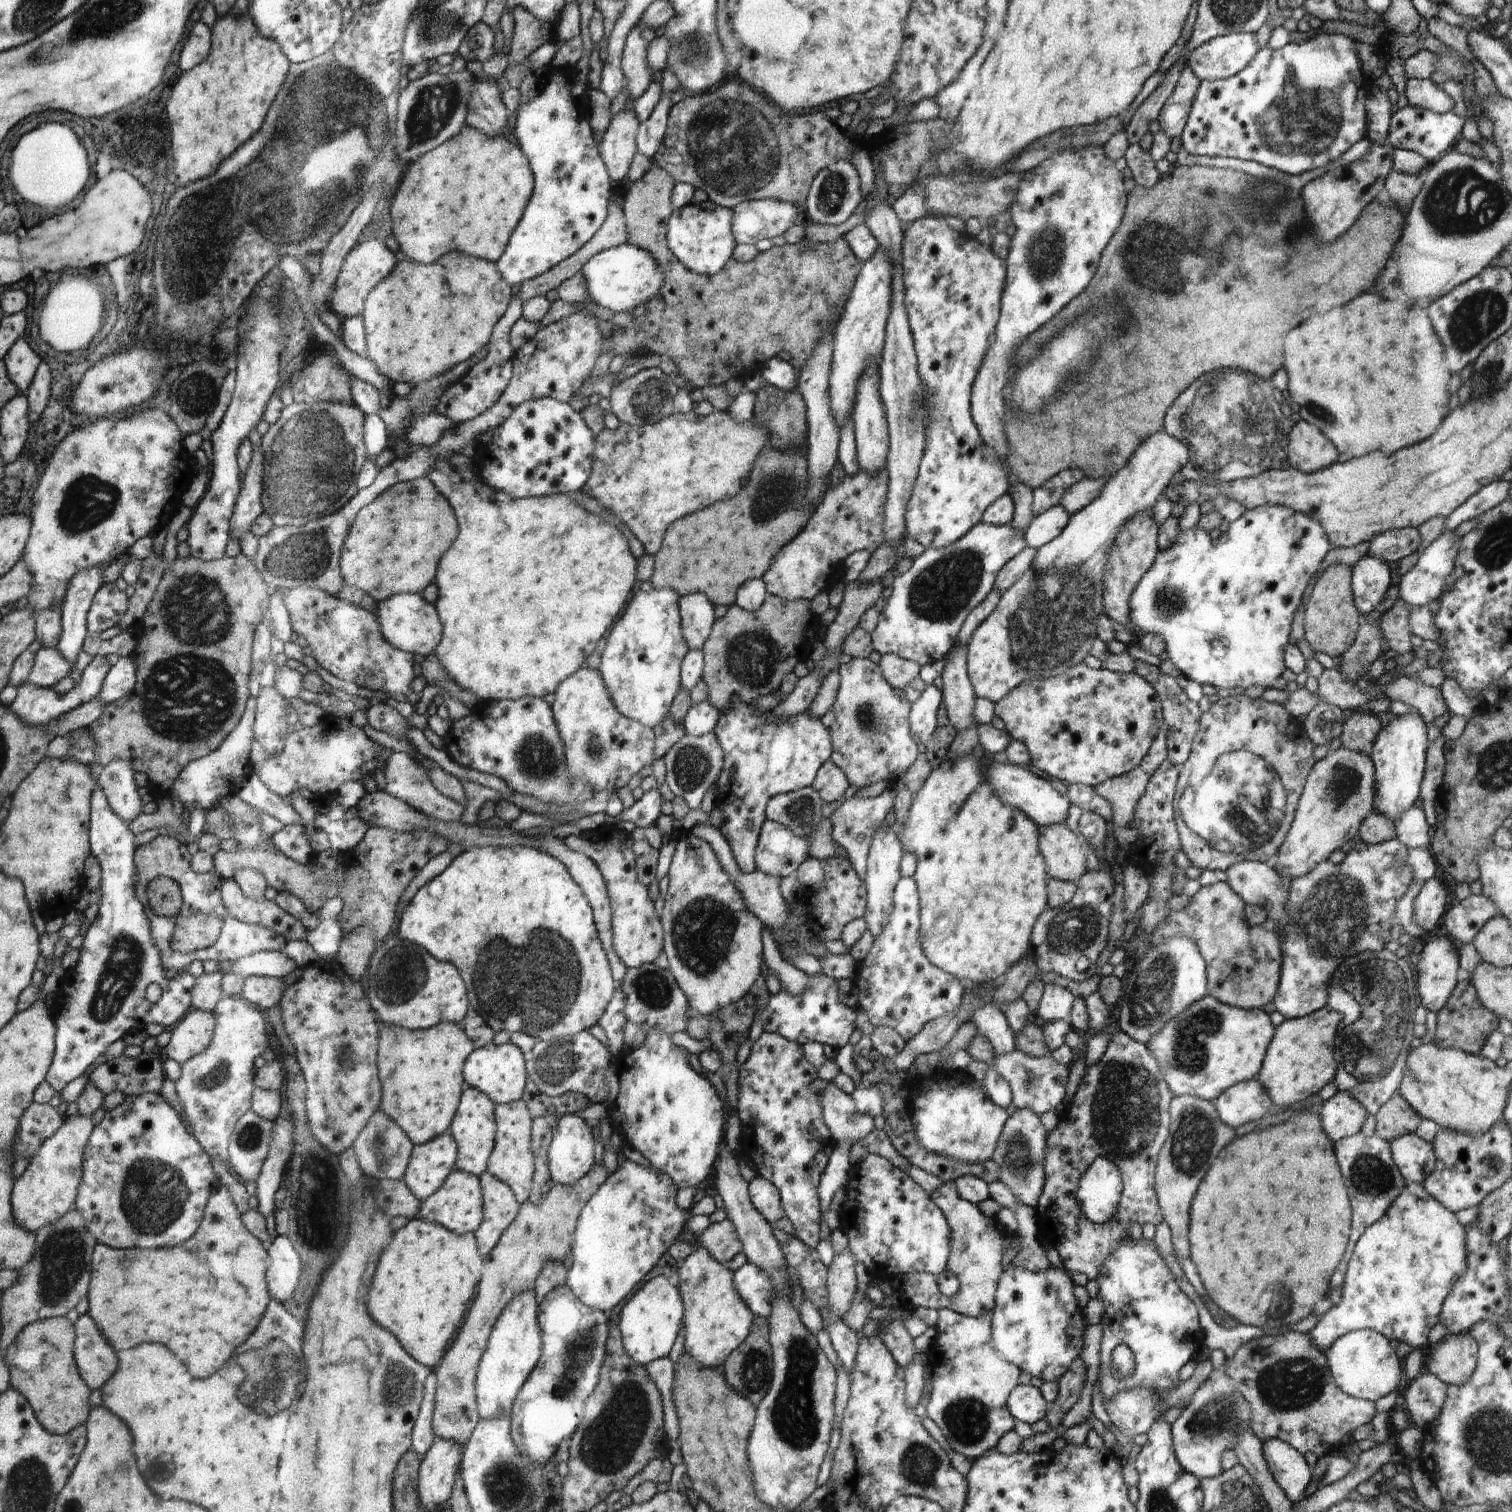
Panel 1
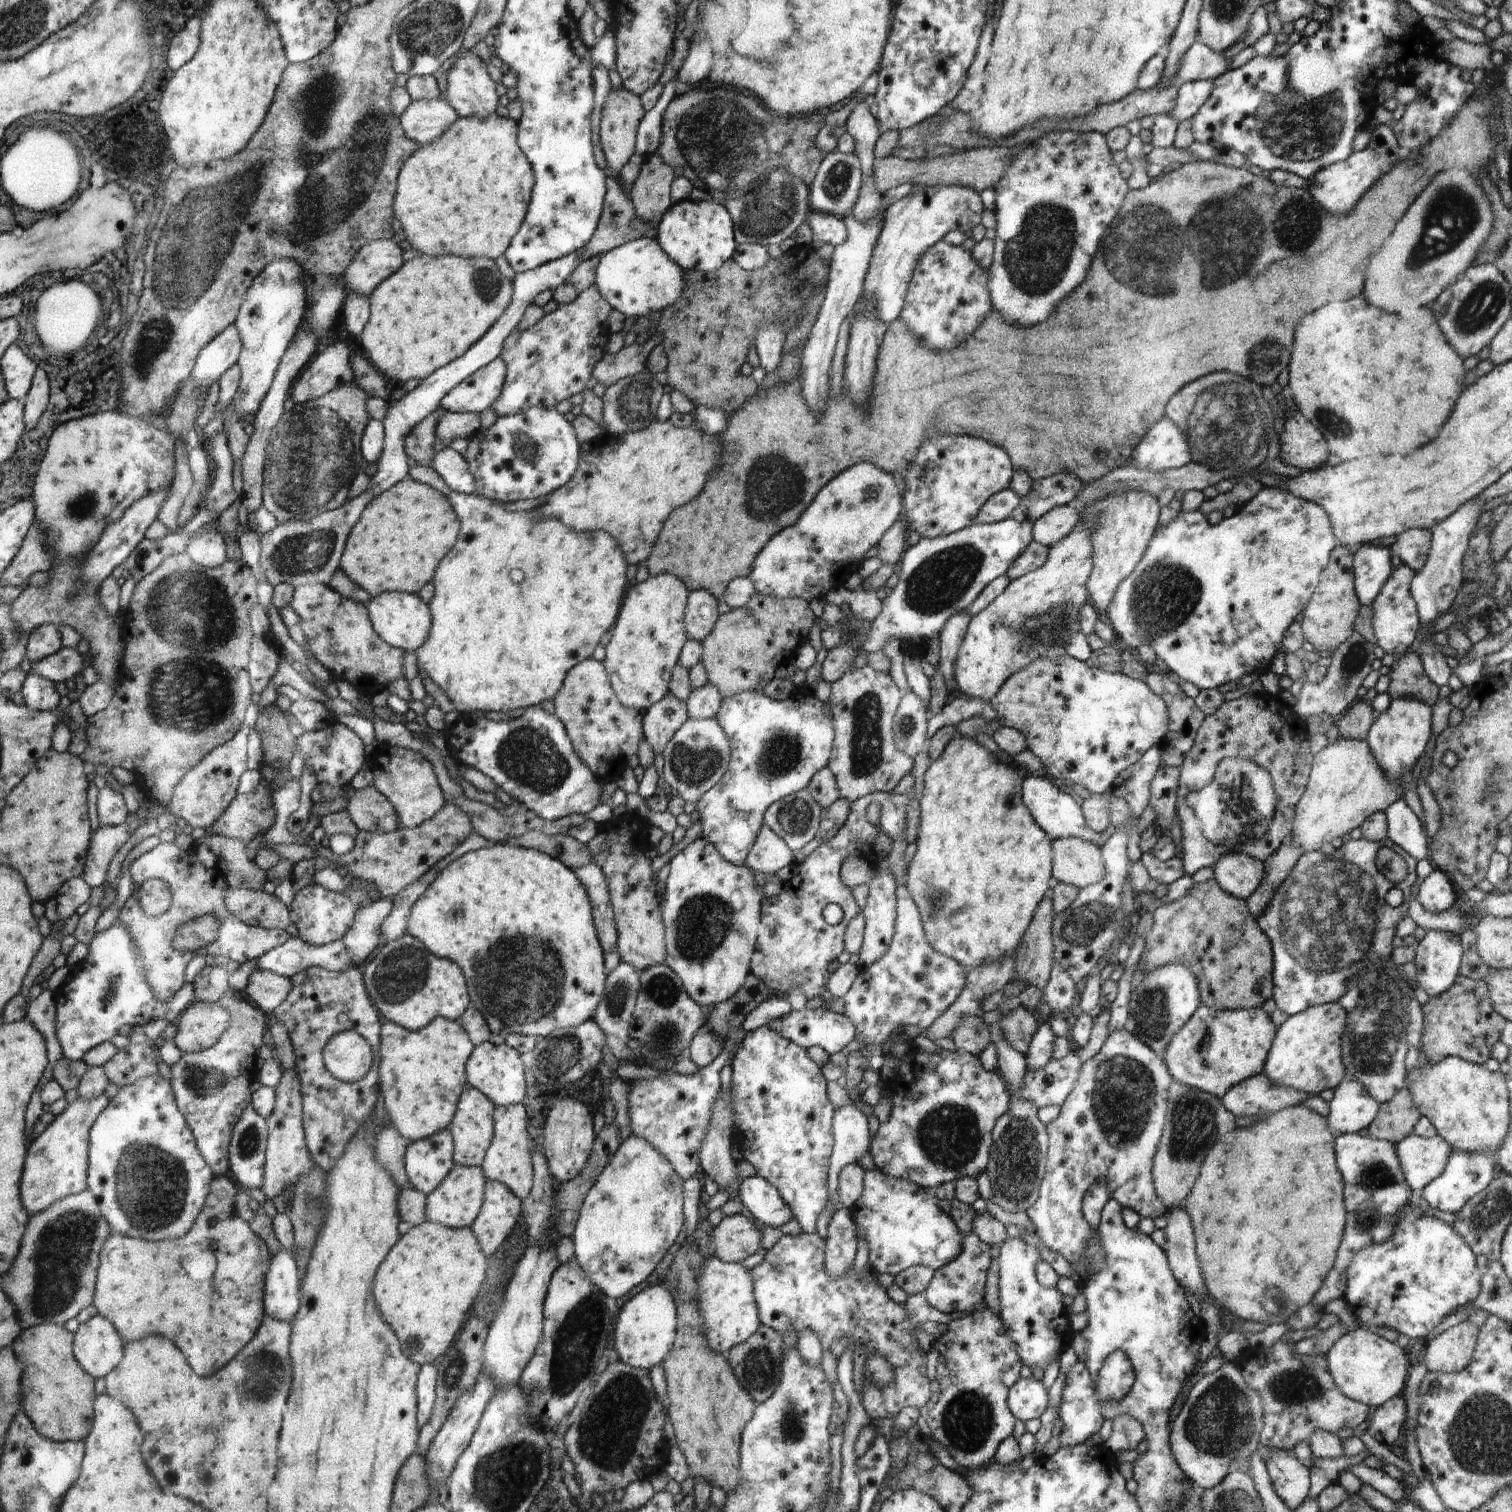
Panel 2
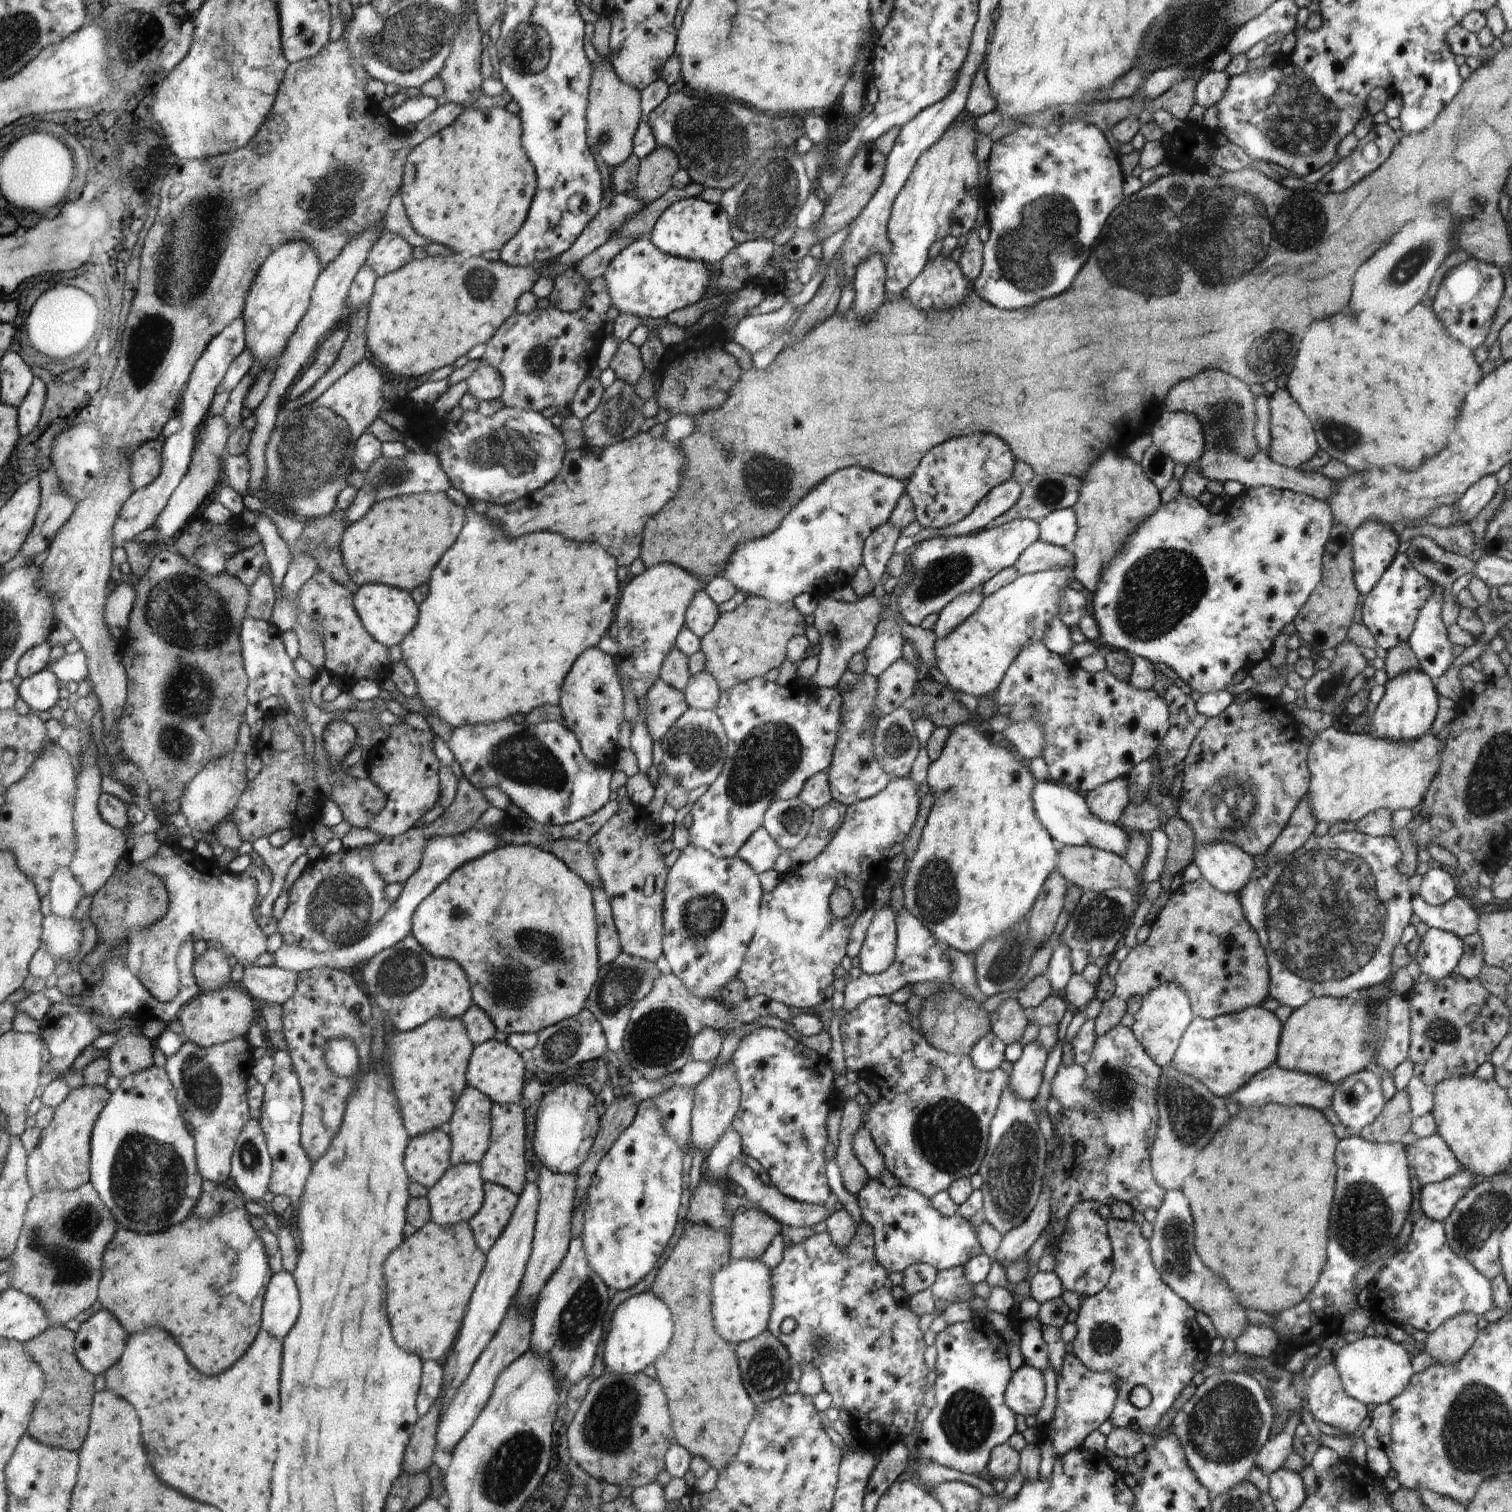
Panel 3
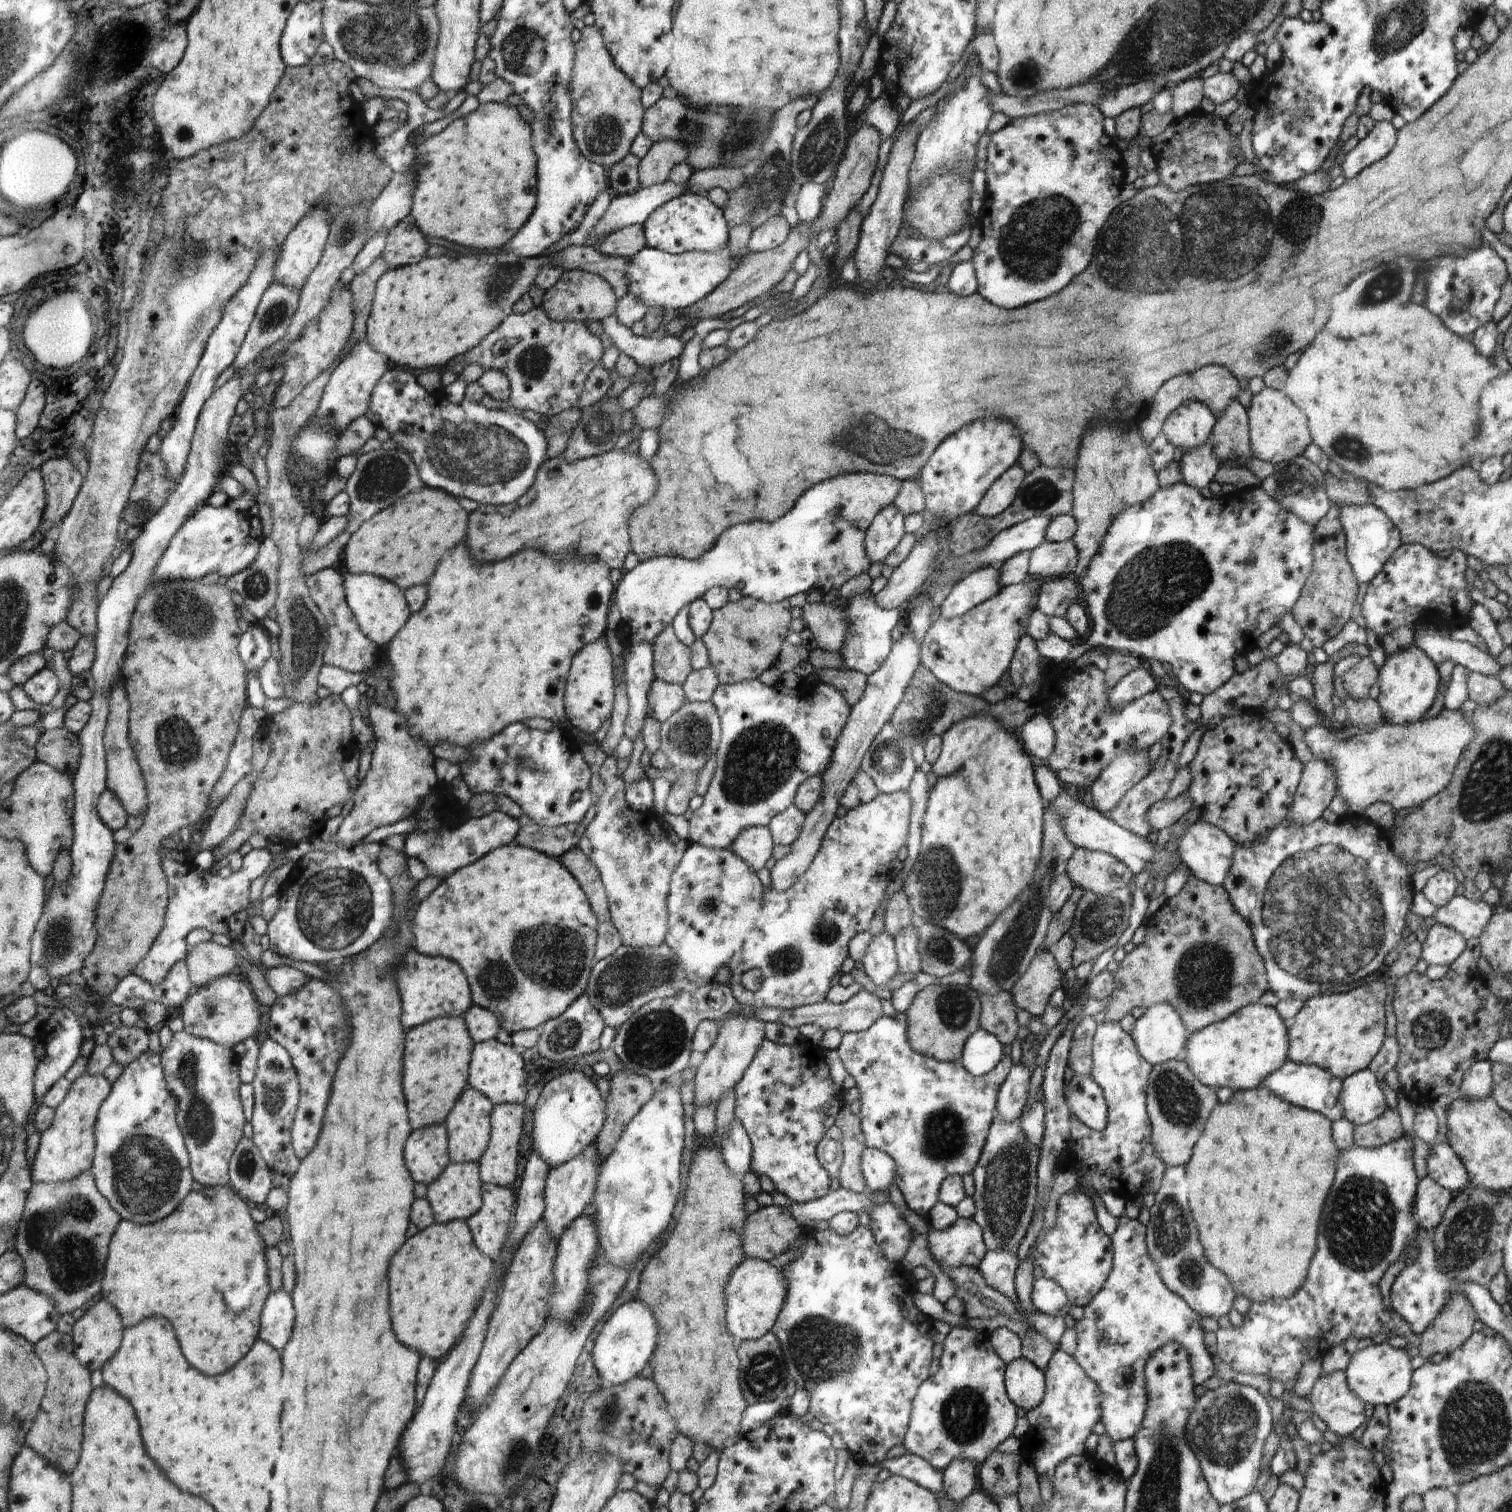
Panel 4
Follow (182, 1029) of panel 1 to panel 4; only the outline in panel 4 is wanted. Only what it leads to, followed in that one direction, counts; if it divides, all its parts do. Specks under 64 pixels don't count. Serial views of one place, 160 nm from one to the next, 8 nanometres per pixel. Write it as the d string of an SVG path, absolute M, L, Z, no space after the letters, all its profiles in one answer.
M231 973L216 977L216 980L208 986L195 990L190 1000L185 1004L182 1013L186 1030L194 1036L215 1040L218 1044L225 1045L229 1049L238 1042L252 1037L258 1028L260 1020L260 1008L258 1002L248 988L244 979L238 980Z

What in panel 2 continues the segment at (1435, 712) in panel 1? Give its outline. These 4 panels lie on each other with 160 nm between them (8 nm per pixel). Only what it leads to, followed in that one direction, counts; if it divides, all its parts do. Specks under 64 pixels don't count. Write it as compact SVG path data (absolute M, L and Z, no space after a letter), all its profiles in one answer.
M1406 651L1393 662L1390 669L1390 684L1386 691L1392 699L1416 697L1431 707L1436 704L1439 686L1426 676L1417 653Z

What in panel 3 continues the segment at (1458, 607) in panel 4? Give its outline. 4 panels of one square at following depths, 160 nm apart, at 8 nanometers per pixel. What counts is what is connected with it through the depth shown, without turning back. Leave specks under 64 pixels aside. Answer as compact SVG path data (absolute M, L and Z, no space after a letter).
M1397 553L1376 586L1365 595L1360 612L1363 616L1362 623L1372 632L1377 646L1389 651L1398 643L1408 641L1422 605L1433 596L1433 584L1411 565L1406 553Z

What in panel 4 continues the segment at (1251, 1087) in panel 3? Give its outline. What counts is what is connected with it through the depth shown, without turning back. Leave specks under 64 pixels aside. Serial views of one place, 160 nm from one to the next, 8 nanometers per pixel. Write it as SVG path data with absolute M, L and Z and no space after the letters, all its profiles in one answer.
M1287 1060L1278 1070L1269 1074L1261 1086L1268 1087L1270 1092L1280 1096L1282 1100L1288 1100L1290 1104L1296 1104L1296 1106L1327 1116L1332 1122L1340 1120L1344 1116L1344 1109L1340 1102L1343 1081L1316 1065Z

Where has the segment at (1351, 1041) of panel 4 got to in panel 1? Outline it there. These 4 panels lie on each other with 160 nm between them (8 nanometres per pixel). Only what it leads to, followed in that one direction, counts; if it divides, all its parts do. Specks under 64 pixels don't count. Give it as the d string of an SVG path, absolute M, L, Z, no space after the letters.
M1326 1007L1295 1019L1284 1019L1268 1045L1258 1079L1268 1093L1273 1107L1290 1106L1312 1098L1323 1086L1334 1081L1337 1062L1333 1055L1337 1031L1343 1016Z

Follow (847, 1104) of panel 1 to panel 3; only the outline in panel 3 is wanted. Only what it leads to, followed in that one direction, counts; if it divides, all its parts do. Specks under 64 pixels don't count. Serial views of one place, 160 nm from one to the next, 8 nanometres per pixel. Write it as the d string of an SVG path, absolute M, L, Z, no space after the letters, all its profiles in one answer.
M863 1126L855 1132L852 1139L852 1148L860 1164L866 1169L870 1179L880 1178L882 1171L886 1169L882 1153L876 1148L872 1135Z

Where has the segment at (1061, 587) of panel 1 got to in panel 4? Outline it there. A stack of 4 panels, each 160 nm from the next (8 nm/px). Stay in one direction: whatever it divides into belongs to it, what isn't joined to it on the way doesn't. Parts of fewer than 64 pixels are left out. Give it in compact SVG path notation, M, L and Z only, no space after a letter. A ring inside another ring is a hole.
M1190 399L1166 417L1161 430L1174 448L1181 448L1185 453L1211 436L1216 421L1217 418L1208 405ZM1033 580L1008 585L1000 589L998 594L977 604L962 616L949 619L938 616L921 642L922 666L928 668L940 682L952 690L980 697L986 688L992 688L1002 678L1002 674L1008 670L1008 664L1015 656L1014 650L1017 650L1016 644L1022 638L1022 634L1026 634L1032 606L1035 599L1037 600L1035 596L1038 596L1038 593L1035 592L1036 588L1036 582Z

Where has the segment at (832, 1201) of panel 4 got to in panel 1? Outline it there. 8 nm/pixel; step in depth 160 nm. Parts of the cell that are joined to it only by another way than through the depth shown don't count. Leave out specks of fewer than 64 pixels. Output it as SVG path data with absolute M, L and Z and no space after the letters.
M757 1175L749 1183L749 1192L752 1204L755 1205L758 1212L768 1222L774 1224L776 1220L780 1220L780 1218L785 1216L784 1209L781 1205L781 1196L775 1184Z

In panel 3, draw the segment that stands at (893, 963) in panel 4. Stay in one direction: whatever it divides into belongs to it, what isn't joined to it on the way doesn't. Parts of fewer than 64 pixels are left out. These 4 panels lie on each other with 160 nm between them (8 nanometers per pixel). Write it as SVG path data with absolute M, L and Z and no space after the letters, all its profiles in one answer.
M890 905L874 913L858 955L862 972L880 974L895 962L895 952L898 950L896 918L896 912Z

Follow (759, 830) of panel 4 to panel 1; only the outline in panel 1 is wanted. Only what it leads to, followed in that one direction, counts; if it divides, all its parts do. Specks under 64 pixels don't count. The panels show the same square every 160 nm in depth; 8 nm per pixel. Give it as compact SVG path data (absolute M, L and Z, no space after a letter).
M776 821L764 822L760 838L755 852L755 864L760 872L784 878L794 874L806 858L806 839L797 837Z

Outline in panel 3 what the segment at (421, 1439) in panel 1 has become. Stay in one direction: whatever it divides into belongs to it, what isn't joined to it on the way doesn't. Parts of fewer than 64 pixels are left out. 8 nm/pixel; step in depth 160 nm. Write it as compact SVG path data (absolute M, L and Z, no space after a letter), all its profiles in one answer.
M422 1360L421 1383L416 1399L418 1416L425 1415L441 1394L443 1386L443 1364L433 1360Z

